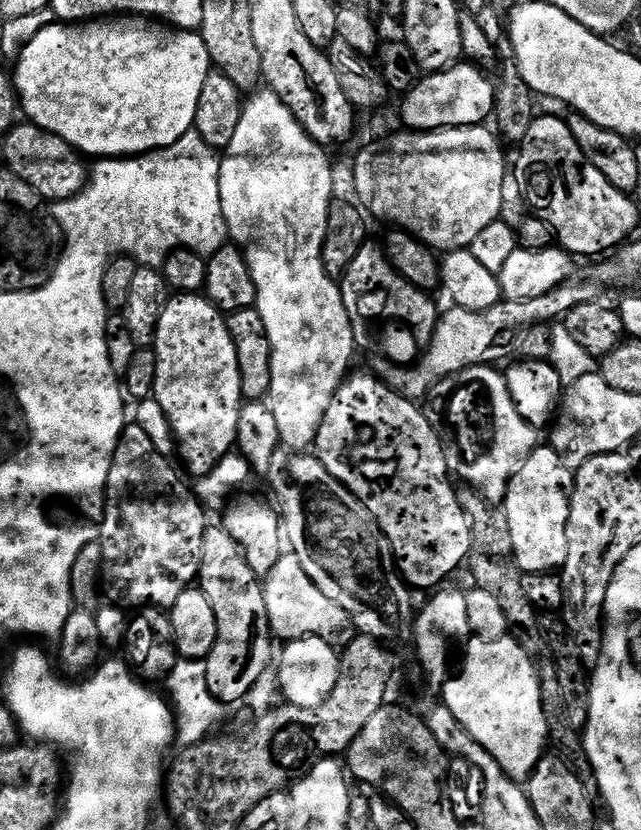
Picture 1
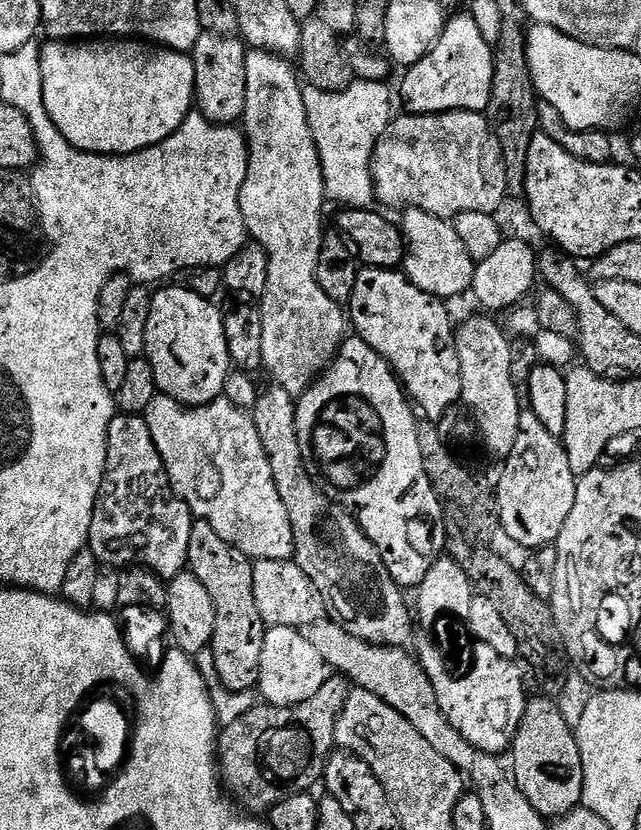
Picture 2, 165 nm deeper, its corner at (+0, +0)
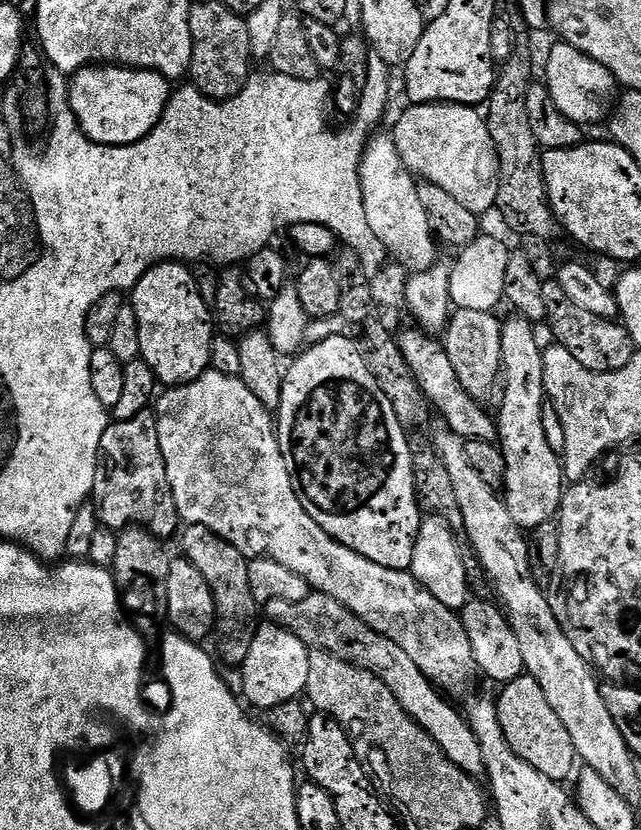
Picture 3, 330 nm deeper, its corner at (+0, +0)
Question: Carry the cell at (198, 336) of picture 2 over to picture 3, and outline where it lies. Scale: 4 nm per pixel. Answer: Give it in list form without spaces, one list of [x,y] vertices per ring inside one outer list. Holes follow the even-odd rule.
[[[180,262],[155,264],[130,289],[130,303],[138,318],[140,359],[147,362],[164,386],[197,380],[212,363],[214,316],[188,268]]]

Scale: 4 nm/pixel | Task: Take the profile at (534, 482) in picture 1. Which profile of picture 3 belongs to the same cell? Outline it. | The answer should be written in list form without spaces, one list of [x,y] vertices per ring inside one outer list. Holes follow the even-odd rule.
[[[523,318],[505,319],[502,324],[502,380],[508,383],[504,388],[504,397],[500,400],[498,415],[498,443],[506,458],[506,478],[502,489],[502,499],[510,510],[510,518],[521,530],[531,530],[546,522],[556,520],[560,503],[564,500],[566,481],[561,457],[546,442],[546,430],[542,430],[542,418],[546,407],[544,395],[544,349],[534,339],[533,323]]]

